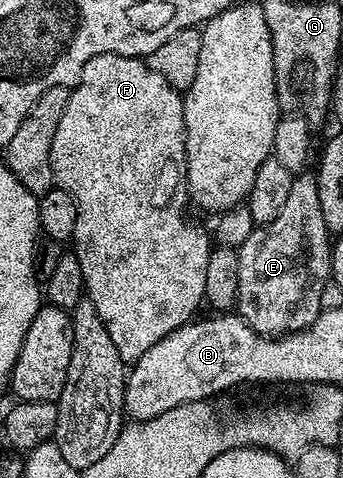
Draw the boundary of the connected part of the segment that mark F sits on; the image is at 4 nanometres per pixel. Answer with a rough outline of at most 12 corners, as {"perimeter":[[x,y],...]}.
{"perimeter":[[84,64],[52,136],[72,253],[122,361],[195,317],[184,98]]}

